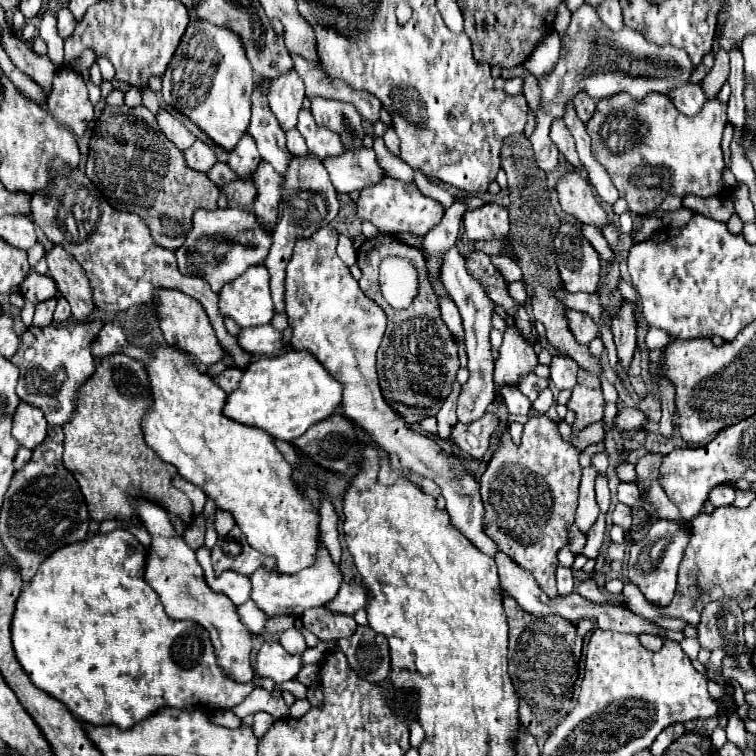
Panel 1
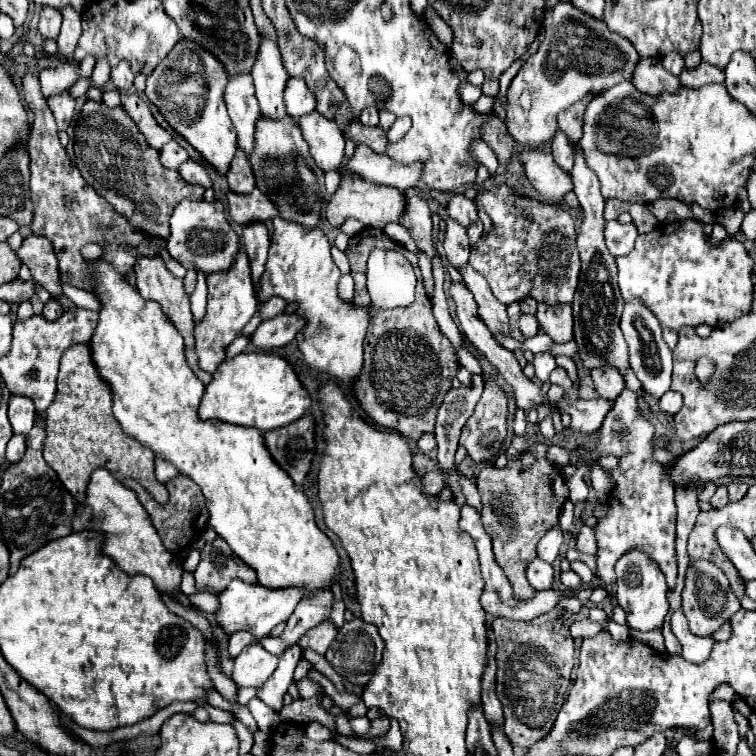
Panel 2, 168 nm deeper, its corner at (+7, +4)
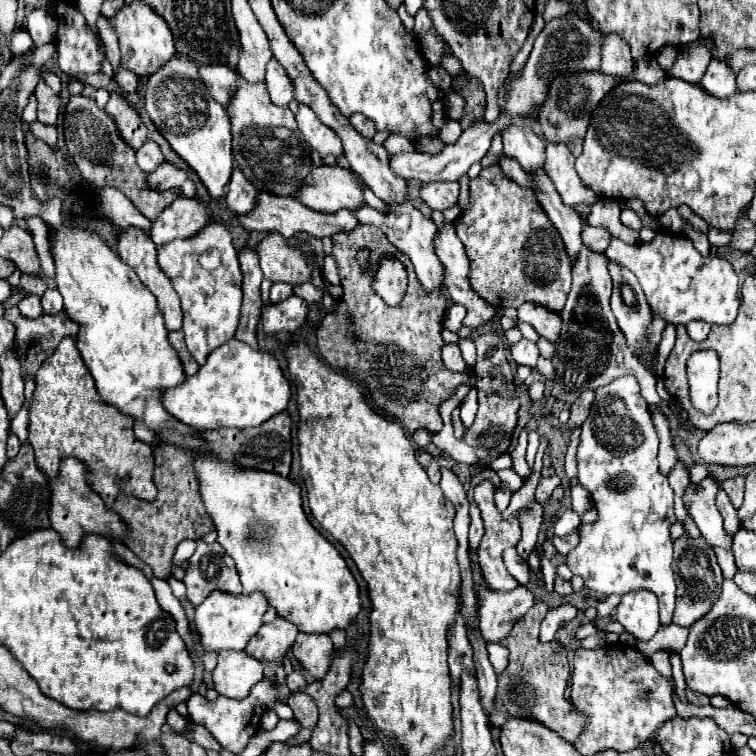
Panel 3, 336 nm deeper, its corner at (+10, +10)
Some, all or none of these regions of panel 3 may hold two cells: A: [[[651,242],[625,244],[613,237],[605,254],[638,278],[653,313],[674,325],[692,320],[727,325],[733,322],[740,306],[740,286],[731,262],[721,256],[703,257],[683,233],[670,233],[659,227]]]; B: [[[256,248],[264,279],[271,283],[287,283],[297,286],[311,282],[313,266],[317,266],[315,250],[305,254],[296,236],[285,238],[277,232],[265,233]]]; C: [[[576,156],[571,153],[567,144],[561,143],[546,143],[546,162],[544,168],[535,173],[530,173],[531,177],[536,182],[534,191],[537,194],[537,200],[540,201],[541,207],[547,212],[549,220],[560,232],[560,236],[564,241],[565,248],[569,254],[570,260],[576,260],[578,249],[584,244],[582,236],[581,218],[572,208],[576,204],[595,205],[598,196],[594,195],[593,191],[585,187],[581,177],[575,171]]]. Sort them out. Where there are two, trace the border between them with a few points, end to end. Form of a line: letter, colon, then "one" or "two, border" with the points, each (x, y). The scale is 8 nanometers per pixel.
A: one
B: one
C: two, border (542, 168), (560, 198), (571, 207)

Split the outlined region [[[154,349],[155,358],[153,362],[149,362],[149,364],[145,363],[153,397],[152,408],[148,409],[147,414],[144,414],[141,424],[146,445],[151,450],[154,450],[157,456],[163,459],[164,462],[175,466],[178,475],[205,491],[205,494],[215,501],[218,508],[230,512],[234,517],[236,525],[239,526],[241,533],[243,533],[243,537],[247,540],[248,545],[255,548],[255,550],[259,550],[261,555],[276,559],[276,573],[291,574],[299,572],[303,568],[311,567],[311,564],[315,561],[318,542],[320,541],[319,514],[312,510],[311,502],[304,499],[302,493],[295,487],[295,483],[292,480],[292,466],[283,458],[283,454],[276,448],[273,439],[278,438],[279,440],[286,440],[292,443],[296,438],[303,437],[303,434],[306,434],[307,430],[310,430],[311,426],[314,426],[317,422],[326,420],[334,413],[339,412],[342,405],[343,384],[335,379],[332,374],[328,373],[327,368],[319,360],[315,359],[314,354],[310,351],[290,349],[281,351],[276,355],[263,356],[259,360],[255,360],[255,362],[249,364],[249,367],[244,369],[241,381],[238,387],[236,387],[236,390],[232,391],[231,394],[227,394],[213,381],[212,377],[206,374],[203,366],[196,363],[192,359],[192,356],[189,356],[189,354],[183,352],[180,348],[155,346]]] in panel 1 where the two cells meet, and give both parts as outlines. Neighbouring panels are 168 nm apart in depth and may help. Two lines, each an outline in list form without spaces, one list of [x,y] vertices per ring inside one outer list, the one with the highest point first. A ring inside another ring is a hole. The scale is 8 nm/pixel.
[[[155,346],[154,349],[155,358],[153,362],[149,362],[149,364],[145,363],[153,397],[152,408],[148,409],[147,414],[144,414],[141,424],[146,445],[149,446],[151,450],[154,450],[157,456],[163,459],[164,462],[175,466],[178,475],[205,491],[205,494],[215,501],[218,508],[230,512],[234,517],[236,525],[239,526],[241,533],[243,533],[243,537],[247,540],[248,545],[255,548],[255,550],[259,550],[261,555],[276,559],[276,573],[291,574],[299,572],[303,570],[303,568],[311,567],[311,564],[315,561],[318,542],[320,541],[319,514],[312,510],[311,502],[304,499],[302,493],[295,487],[295,483],[293,483],[292,480],[292,466],[283,458],[283,454],[276,448],[273,441],[274,437],[264,433],[261,429],[255,429],[255,427],[250,427],[240,422],[232,421],[232,418],[228,418],[227,415],[223,413],[228,394],[213,381],[212,377],[206,374],[205,368],[196,363],[196,361],[192,359],[192,356],[189,356],[189,354],[183,352],[180,348],[173,346],[165,348]]]
[[[290,349],[263,356],[245,368],[235,391],[227,395],[223,413],[232,421],[261,429],[292,443],[317,422],[341,410],[343,384],[308,350]]]

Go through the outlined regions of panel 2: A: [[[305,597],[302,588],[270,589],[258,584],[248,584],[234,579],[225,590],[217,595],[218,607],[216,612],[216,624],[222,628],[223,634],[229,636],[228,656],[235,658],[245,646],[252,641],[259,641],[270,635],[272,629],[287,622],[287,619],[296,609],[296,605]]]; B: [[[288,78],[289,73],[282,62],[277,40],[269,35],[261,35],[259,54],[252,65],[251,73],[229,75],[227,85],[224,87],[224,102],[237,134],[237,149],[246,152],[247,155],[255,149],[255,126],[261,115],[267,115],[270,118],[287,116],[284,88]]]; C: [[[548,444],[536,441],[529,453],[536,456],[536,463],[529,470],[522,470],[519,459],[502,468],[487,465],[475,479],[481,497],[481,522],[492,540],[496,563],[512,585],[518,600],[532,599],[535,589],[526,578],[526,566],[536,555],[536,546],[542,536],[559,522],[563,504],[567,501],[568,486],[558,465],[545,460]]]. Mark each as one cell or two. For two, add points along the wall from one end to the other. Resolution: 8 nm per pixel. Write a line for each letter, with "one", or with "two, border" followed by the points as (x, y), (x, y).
A: two, border (229, 636), (234, 631), (243, 629), (255, 640)
B: two, border (250, 73), (254, 95), (261, 114)
C: one

